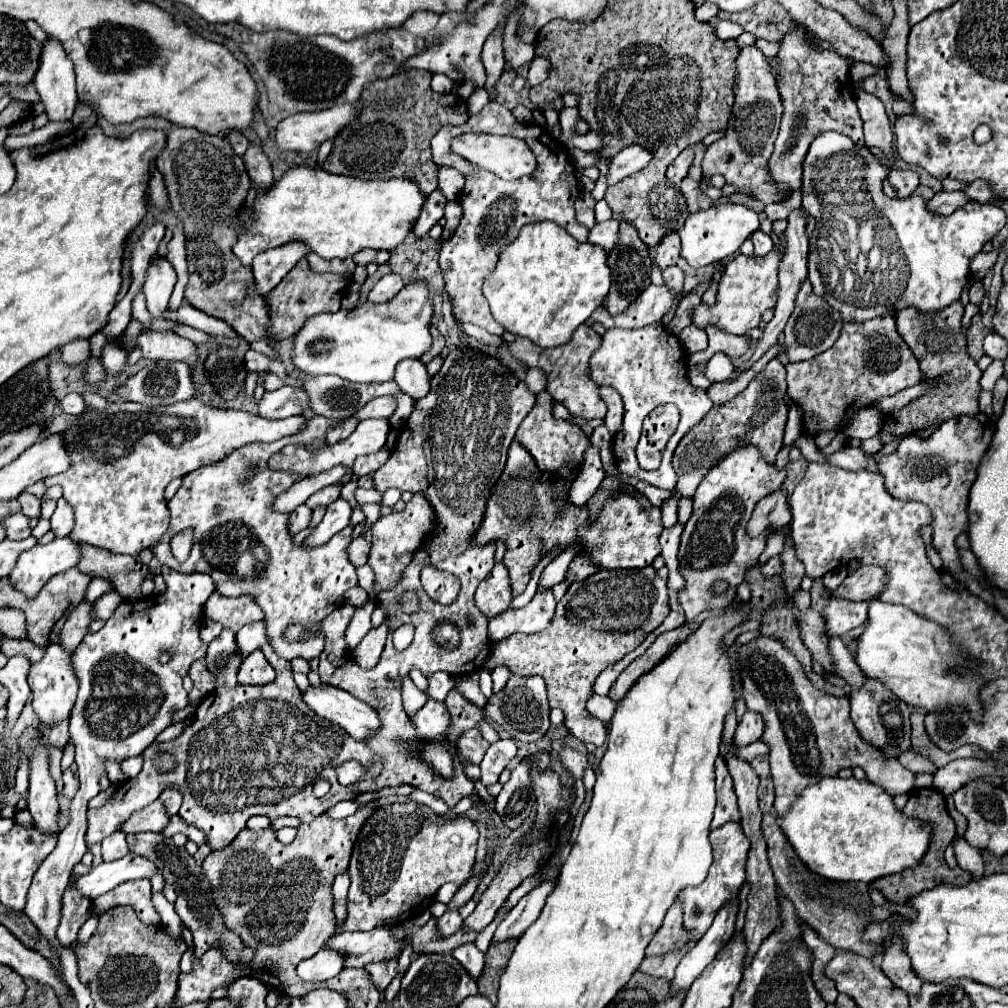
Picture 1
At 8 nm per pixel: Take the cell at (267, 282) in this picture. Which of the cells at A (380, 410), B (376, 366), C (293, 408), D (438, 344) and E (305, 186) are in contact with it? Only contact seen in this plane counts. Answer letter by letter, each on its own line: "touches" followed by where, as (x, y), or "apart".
A: apart
B: apart
C: apart
D: apart
E: touches (281, 245)

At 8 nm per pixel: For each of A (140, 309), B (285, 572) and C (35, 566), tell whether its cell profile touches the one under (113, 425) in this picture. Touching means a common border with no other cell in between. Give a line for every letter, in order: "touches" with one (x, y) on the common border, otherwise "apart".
A: apart
B: touches (245, 445)
C: touches (73, 539)

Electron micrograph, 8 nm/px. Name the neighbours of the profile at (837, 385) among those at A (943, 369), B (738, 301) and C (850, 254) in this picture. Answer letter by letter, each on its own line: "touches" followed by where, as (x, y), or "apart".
A: touches (908, 347)
B: apart
C: touches (869, 319)

